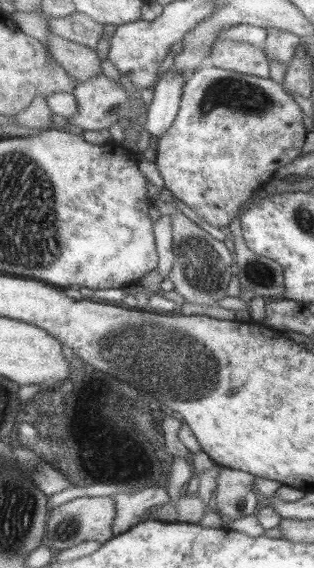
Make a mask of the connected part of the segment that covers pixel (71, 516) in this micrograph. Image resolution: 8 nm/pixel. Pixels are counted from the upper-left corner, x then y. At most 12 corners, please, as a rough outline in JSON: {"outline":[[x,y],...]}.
{"outline":[[84,496],[50,511],[56,552],[112,536],[116,504]]}

